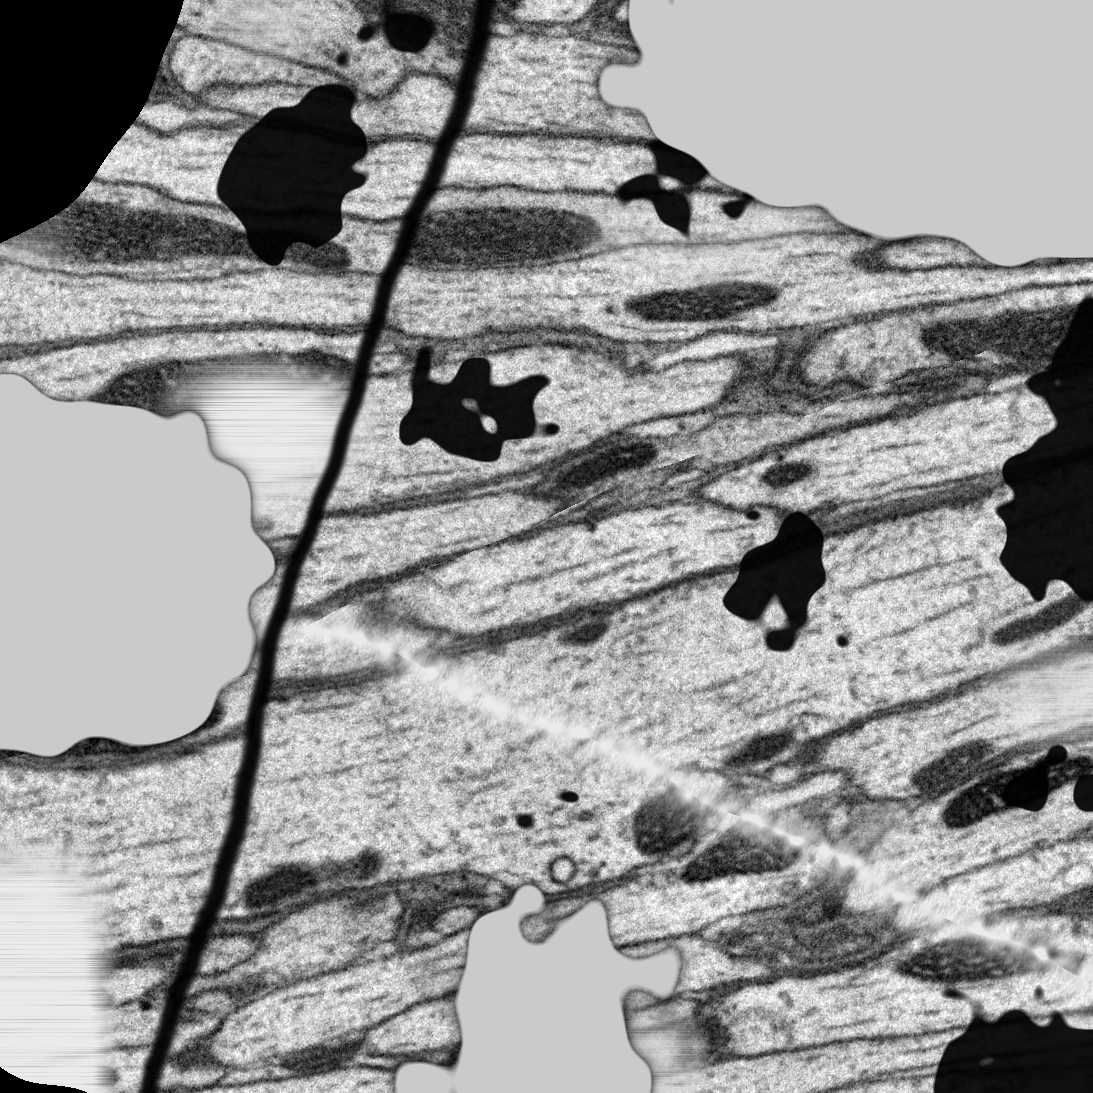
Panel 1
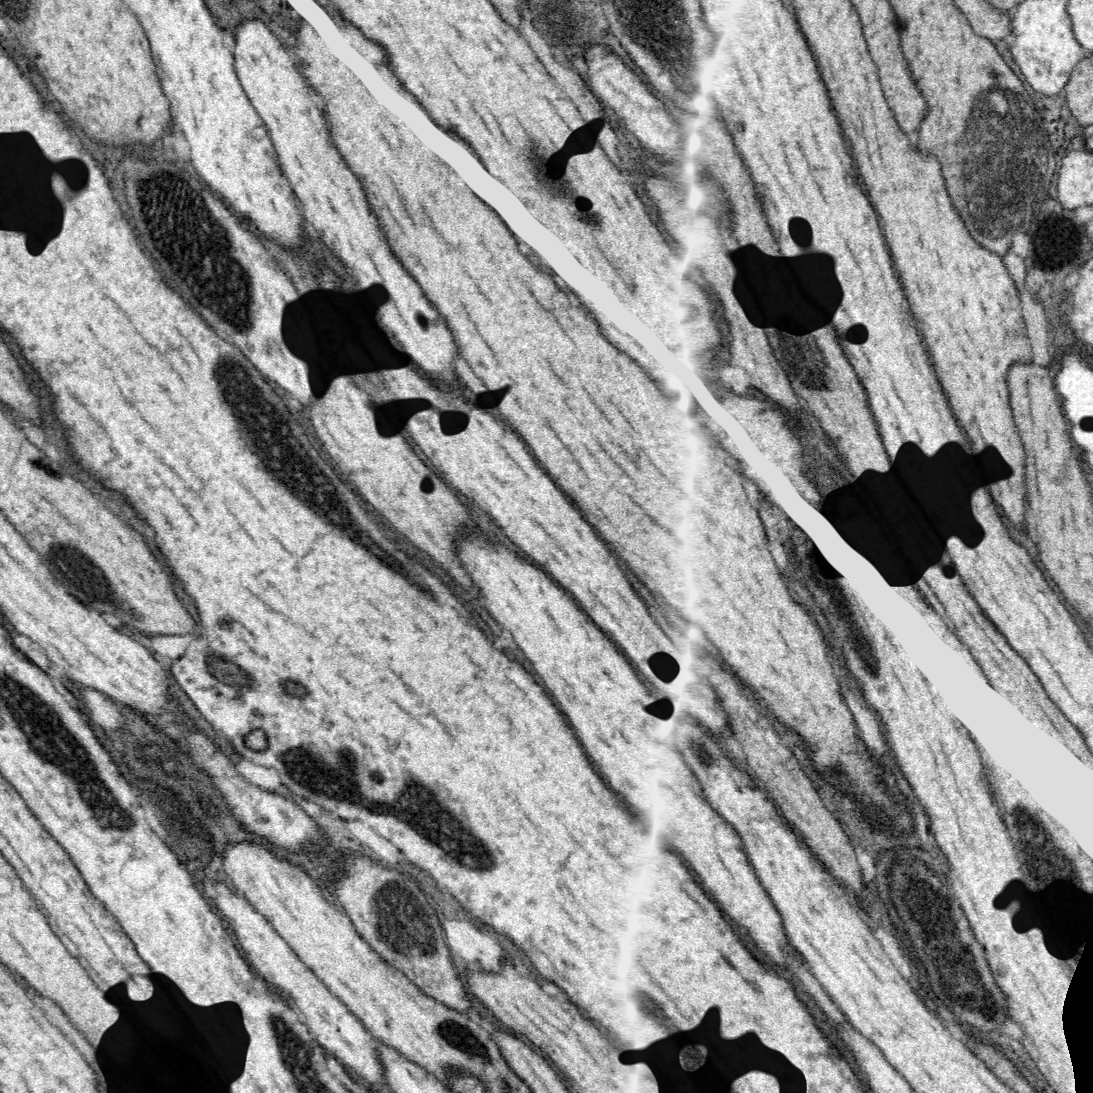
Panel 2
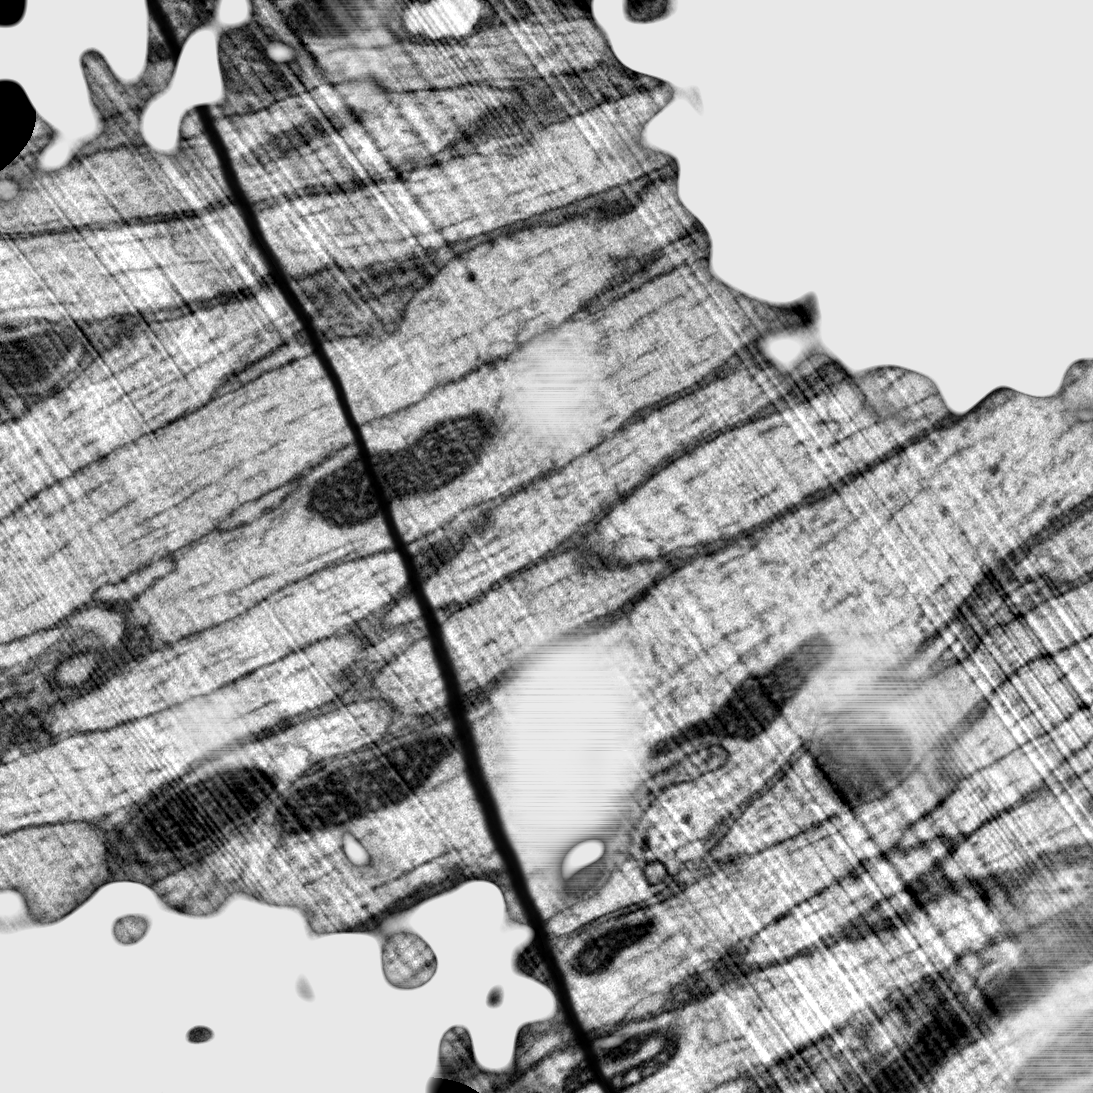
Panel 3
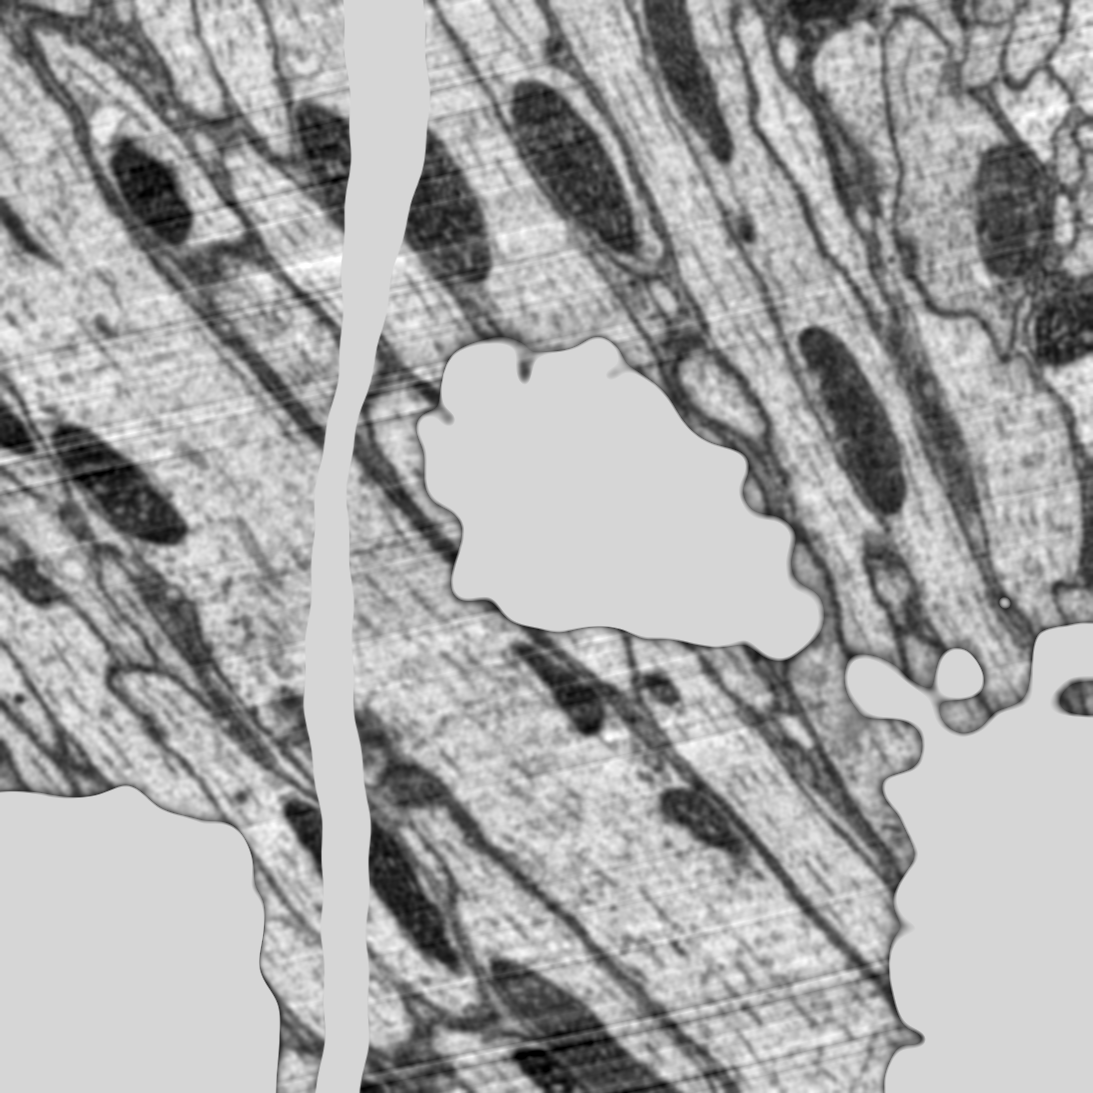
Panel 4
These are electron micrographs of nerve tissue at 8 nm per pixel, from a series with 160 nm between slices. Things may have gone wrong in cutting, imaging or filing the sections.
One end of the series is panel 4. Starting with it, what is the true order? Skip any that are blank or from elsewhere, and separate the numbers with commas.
4, 1, 2, 3

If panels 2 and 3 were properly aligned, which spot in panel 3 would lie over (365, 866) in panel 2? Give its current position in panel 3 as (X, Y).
(809, 777)

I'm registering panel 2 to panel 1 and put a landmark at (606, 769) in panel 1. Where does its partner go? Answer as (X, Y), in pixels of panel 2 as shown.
(351, 696)

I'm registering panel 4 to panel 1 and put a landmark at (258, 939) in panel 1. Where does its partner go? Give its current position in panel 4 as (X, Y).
(31, 461)

